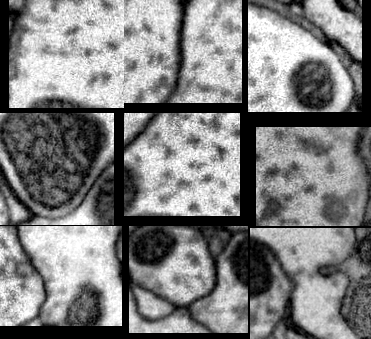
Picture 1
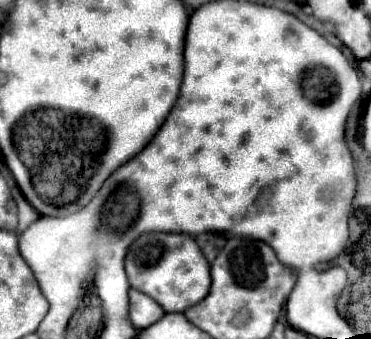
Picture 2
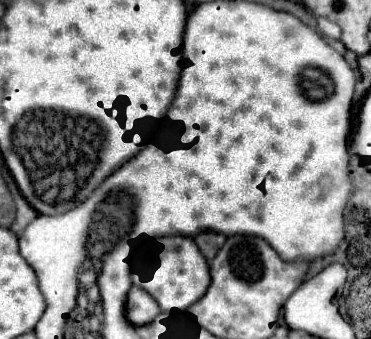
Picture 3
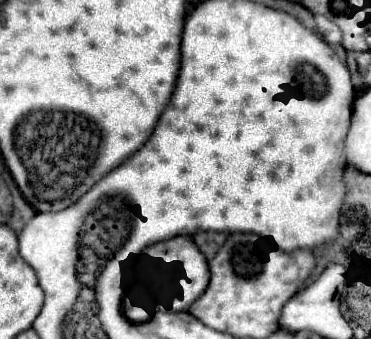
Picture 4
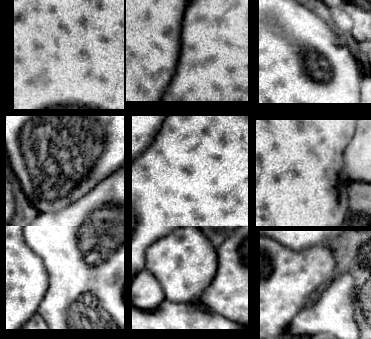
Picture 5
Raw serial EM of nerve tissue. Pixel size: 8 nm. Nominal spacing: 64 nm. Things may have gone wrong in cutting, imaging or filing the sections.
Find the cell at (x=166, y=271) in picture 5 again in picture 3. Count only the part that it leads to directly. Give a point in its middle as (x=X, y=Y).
(x=171, y=269)

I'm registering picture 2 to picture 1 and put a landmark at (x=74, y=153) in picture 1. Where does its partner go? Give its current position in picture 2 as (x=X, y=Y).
(x=85, y=155)

